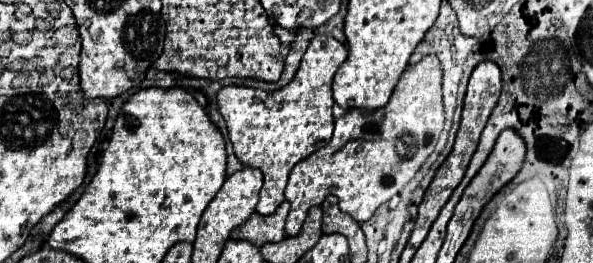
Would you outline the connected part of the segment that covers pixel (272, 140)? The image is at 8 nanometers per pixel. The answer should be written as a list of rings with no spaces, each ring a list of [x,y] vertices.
[[[317,34],[311,40],[295,78],[285,88],[271,94],[271,106],[261,96],[255,96],[255,88],[247,86],[225,86],[217,94],[219,110],[227,122],[235,156],[243,166],[255,166],[265,176],[265,184],[261,188],[257,204],[259,214],[267,216],[277,210],[277,206],[285,200],[283,190],[293,166],[331,140],[335,122],[331,114],[335,104],[331,82],[347,56],[349,52],[345,44],[341,44],[333,36]]]

